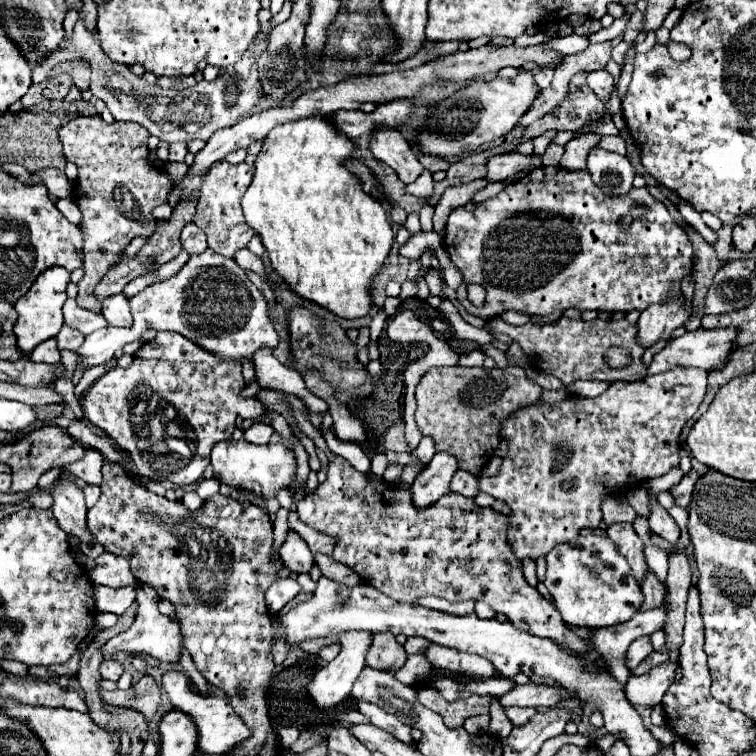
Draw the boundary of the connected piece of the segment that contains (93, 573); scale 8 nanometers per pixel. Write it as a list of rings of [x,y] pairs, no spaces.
[[[103,552],[95,560],[95,568],[87,570],[87,576],[93,586],[121,588],[121,586],[135,586],[137,584],[131,574],[129,562],[123,556],[115,556],[109,552]]]

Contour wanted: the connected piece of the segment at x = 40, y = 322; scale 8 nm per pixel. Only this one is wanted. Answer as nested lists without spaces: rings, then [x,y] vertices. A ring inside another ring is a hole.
[[[53,266],[53,268],[47,268],[45,272],[39,274],[39,278],[33,282],[31,290],[19,298],[15,302],[15,310],[19,314],[17,322],[15,322],[15,336],[17,336],[17,348],[21,354],[31,354],[33,348],[39,344],[39,342],[45,342],[49,338],[55,338],[63,326],[63,312],[61,312],[61,306],[63,302],[67,300],[67,294],[65,294],[65,286],[69,284],[69,272],[65,268],[59,268],[59,266]]]

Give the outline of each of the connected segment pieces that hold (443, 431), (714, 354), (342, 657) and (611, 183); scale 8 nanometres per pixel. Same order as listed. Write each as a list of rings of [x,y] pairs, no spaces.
[[[431,368],[417,386],[415,422],[423,436],[431,436],[435,452],[447,452],[457,458],[459,470],[479,476],[493,448],[501,442],[501,422],[523,406],[541,398],[541,388],[527,378],[523,368]]]
[[[699,328],[695,332],[685,332],[681,338],[669,340],[667,346],[653,356],[653,362],[649,364],[649,374],[659,374],[665,372],[673,366],[693,366],[693,368],[701,368],[705,372],[713,372],[715,368],[723,368],[723,364],[727,364],[727,356],[731,356],[731,352],[735,348],[731,348],[731,344],[735,344],[735,328]]]
[[[341,632],[337,636],[331,636],[331,640],[339,640],[341,642],[341,652],[339,656],[329,662],[327,666],[323,666],[315,676],[313,680],[309,682],[307,686],[307,696],[309,696],[309,702],[317,708],[331,708],[331,706],[337,706],[341,700],[345,700],[349,694],[351,694],[351,688],[353,688],[353,682],[357,680],[359,672],[365,668],[365,656],[371,648],[371,640],[373,640],[373,634],[371,632]]]
[[[593,148],[587,158],[587,170],[593,176],[593,182],[607,196],[621,196],[633,186],[633,166],[631,162],[615,152]]]

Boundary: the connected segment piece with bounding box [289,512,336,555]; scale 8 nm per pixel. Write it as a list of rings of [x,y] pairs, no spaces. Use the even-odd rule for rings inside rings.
[[[289,512],[289,526],[291,526],[293,530],[297,530],[297,534],[307,542],[307,546],[309,546],[313,555],[316,553],[328,555],[329,552],[333,551],[336,544],[335,540],[331,540],[329,536],[317,532],[315,528],[307,526],[305,522],[301,522],[295,512]]]

